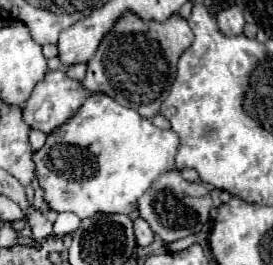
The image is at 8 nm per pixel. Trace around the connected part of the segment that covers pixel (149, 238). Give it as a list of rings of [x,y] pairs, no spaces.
[[[137,216],[133,224],[135,224],[137,244],[139,244],[139,246],[147,246],[147,244],[151,244],[151,242],[153,242],[153,230],[151,230],[151,226],[149,226],[141,216]]]

